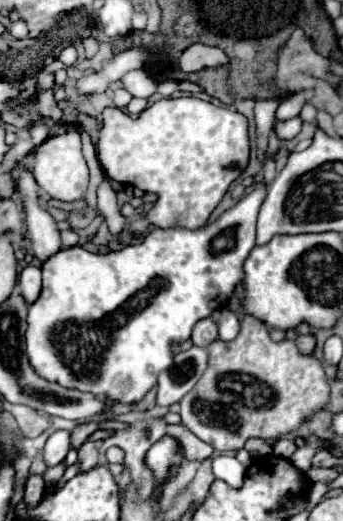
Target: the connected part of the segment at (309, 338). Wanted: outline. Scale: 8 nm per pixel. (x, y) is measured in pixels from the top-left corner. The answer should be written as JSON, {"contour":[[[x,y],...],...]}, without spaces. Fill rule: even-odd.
{"contour":[[[300,335],[300,337],[296,339],[296,345],[298,345],[300,353],[304,353],[304,355],[312,355],[314,345],[316,345],[316,339],[314,339],[314,335]]]}

